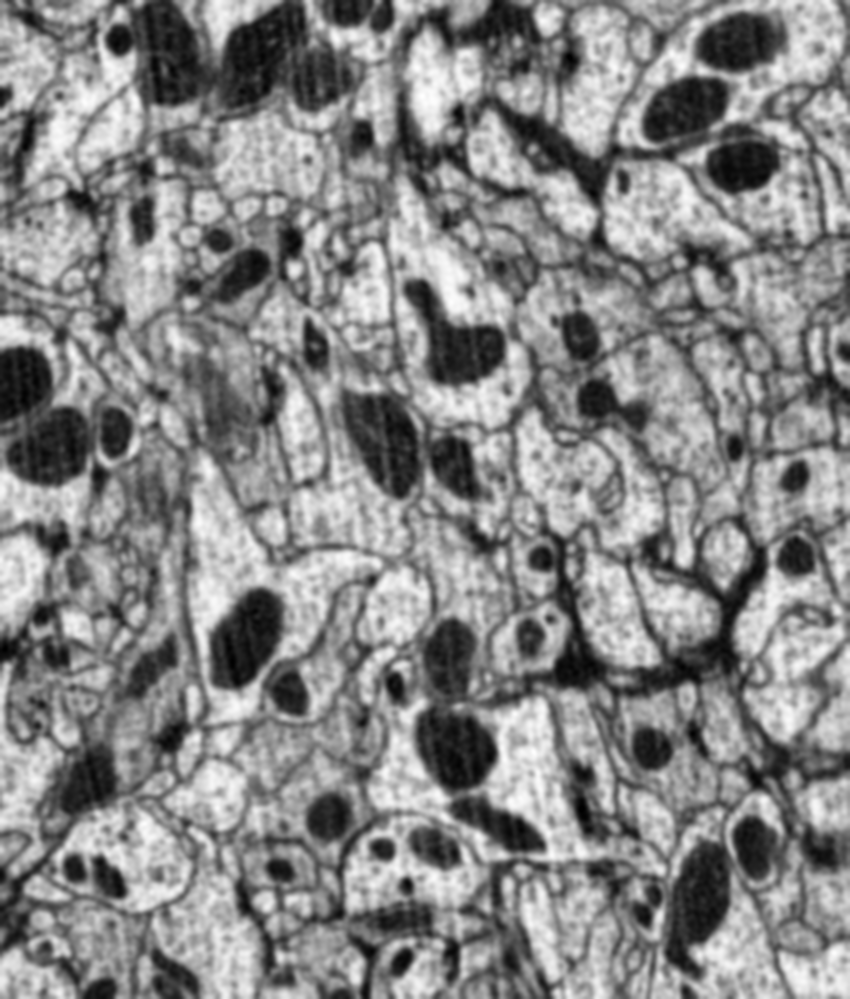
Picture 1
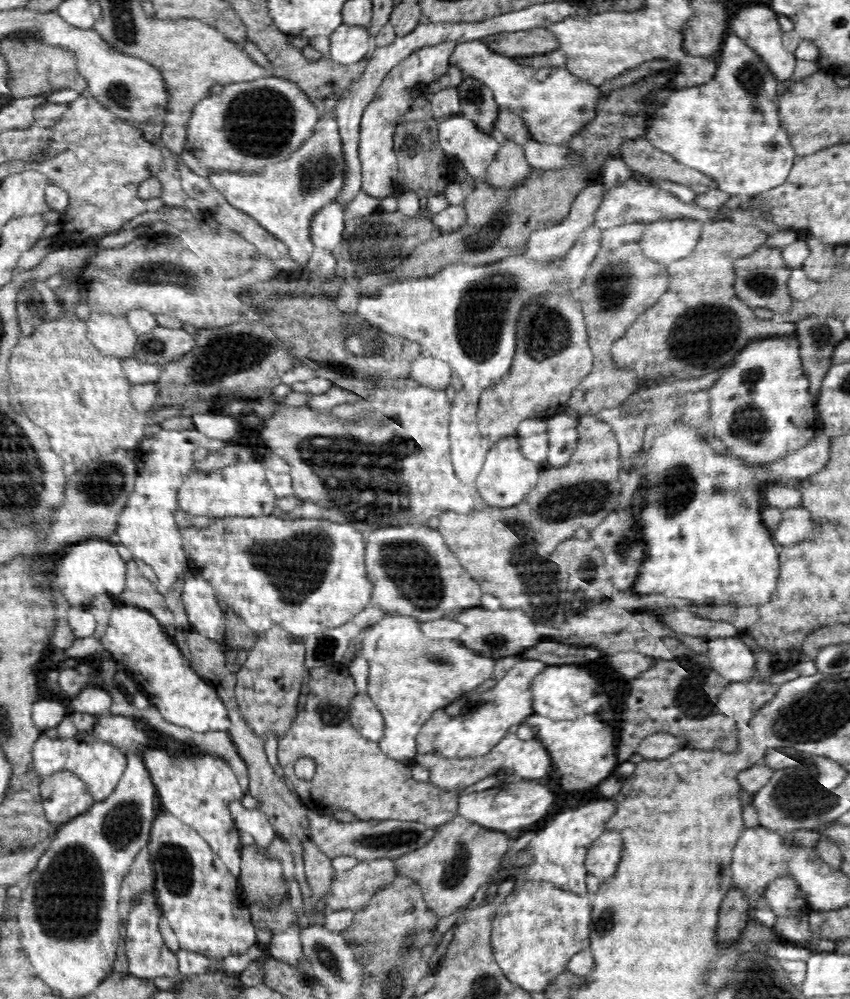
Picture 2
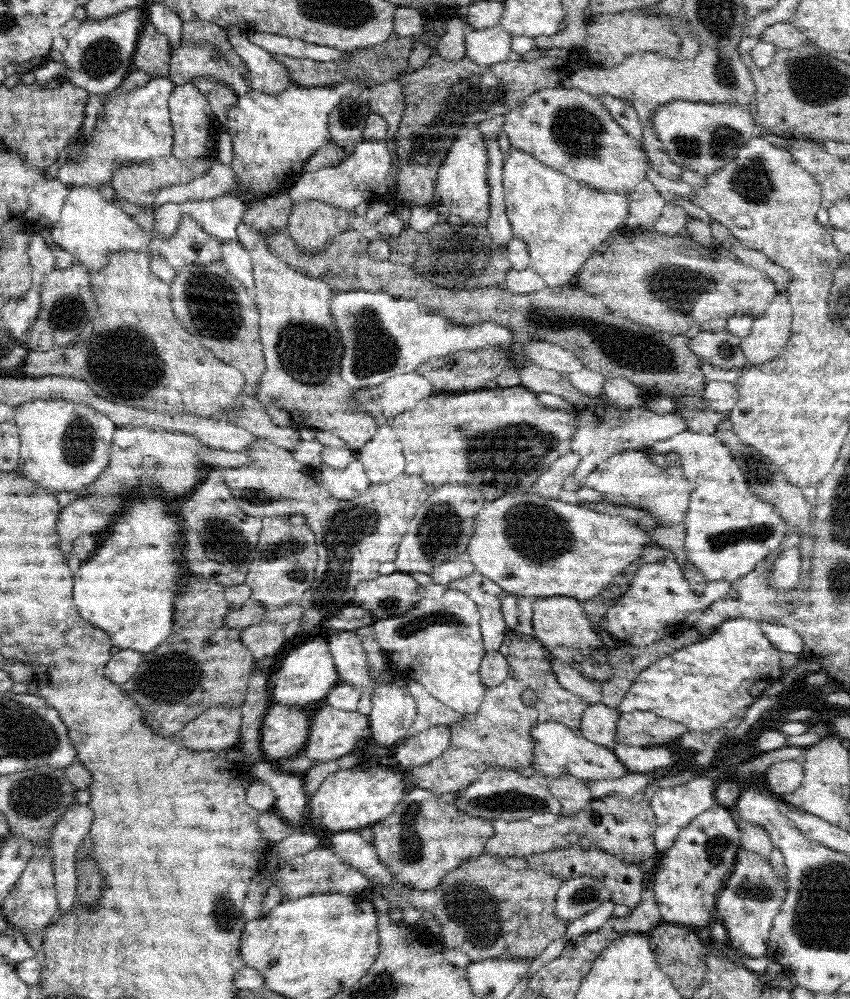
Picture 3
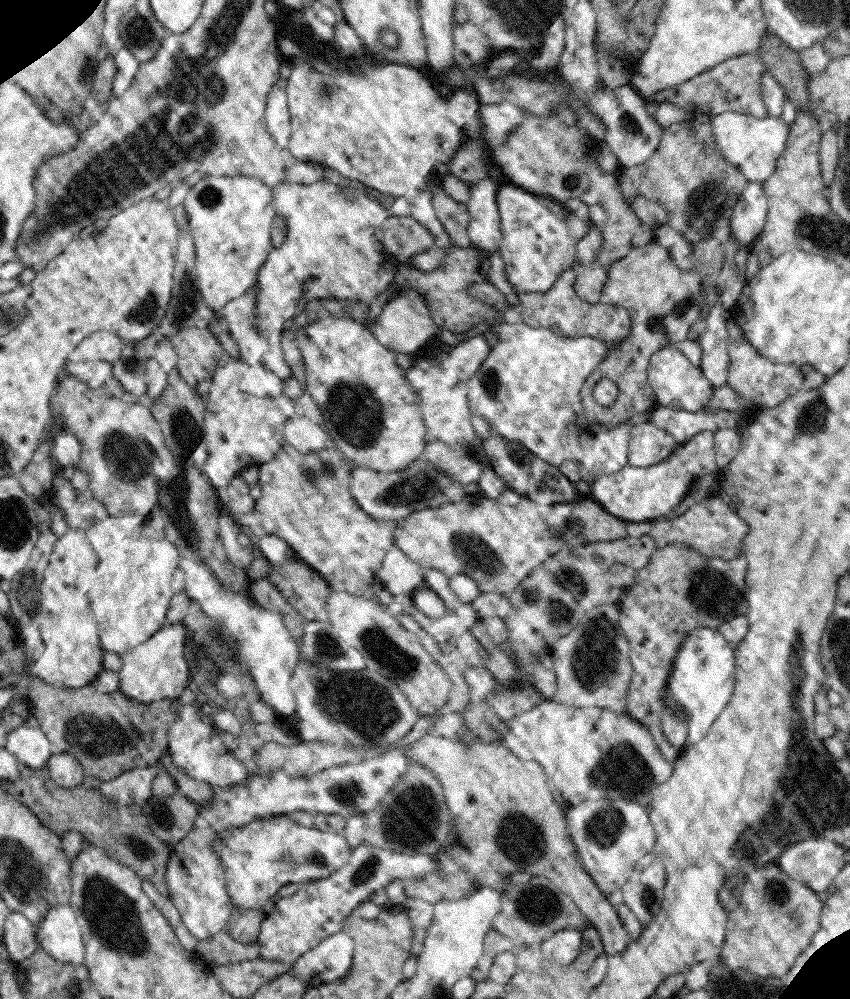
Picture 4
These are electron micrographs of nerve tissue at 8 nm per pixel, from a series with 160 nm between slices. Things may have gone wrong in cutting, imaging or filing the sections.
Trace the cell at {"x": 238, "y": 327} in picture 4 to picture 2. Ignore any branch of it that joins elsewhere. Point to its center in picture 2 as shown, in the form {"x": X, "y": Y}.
{"x": 243, "y": 491}

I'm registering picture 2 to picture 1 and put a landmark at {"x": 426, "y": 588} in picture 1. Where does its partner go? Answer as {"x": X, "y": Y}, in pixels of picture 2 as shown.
{"x": 496, "y": 501}

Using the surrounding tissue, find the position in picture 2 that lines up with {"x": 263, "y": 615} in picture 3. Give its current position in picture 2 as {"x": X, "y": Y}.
{"x": 619, "y": 643}

